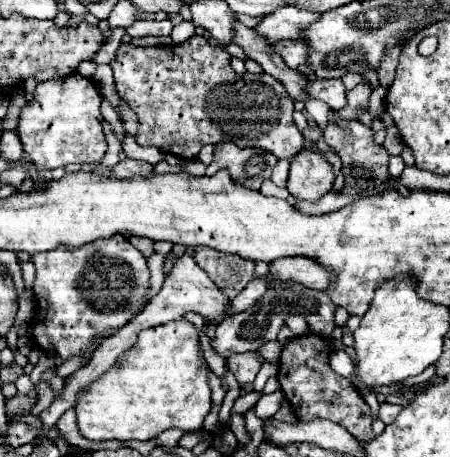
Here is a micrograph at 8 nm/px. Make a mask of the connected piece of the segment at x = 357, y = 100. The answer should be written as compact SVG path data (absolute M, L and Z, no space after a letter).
M358 85L356 89L348 91L348 107L344 107L342 111L338 111L338 117L342 119L358 119L360 111L364 111L368 107L368 97L372 93L370 85Z

